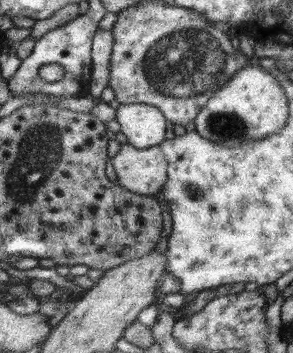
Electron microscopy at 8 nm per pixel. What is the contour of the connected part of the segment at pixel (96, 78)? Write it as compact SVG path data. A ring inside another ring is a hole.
M98 28L93 38L91 82L87 92L95 98L100 98L102 91L108 87L112 47L114 47L114 37L111 31L103 31Z

